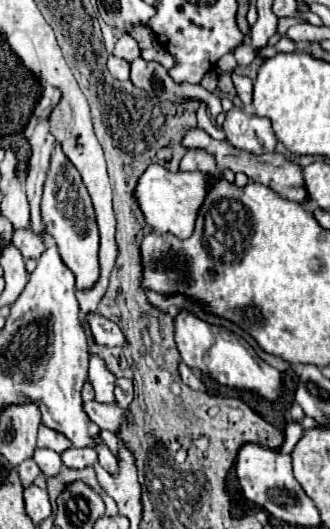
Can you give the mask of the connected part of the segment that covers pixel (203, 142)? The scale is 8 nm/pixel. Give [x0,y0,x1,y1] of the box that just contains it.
[182,128,306,204]

